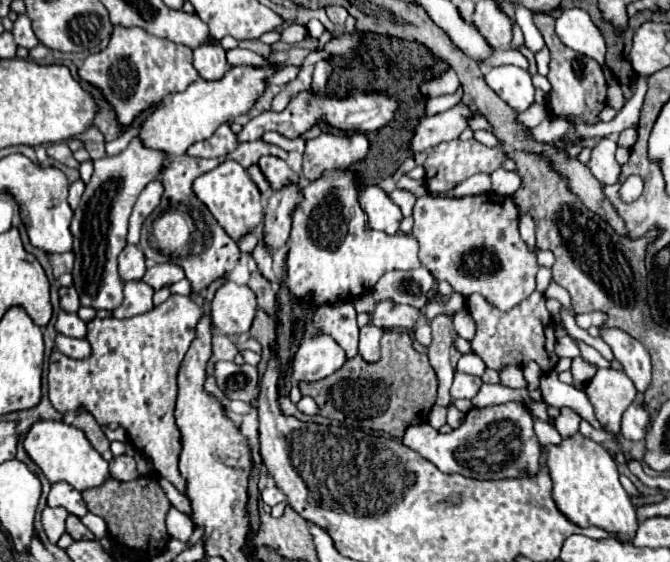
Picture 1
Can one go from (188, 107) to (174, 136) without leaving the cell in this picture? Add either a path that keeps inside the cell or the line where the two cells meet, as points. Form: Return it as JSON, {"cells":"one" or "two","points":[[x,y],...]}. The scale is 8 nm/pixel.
{"cells":"one","points":[[180,123]]}

